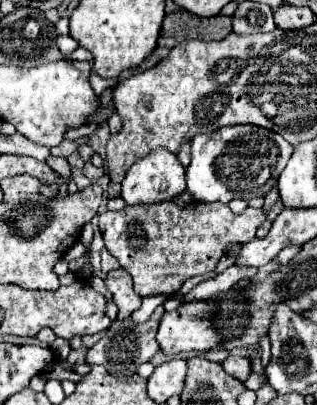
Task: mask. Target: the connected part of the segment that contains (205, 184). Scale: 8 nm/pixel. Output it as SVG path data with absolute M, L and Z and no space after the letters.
M232 125L216 129L214 133L206 135L198 133L192 139L190 165L186 167L186 191L192 195L192 201L202 201L202 203L212 203L212 201L230 203L232 199L250 201L254 197L264 197L276 185L290 155L292 155L292 145L282 135L256 125Z

